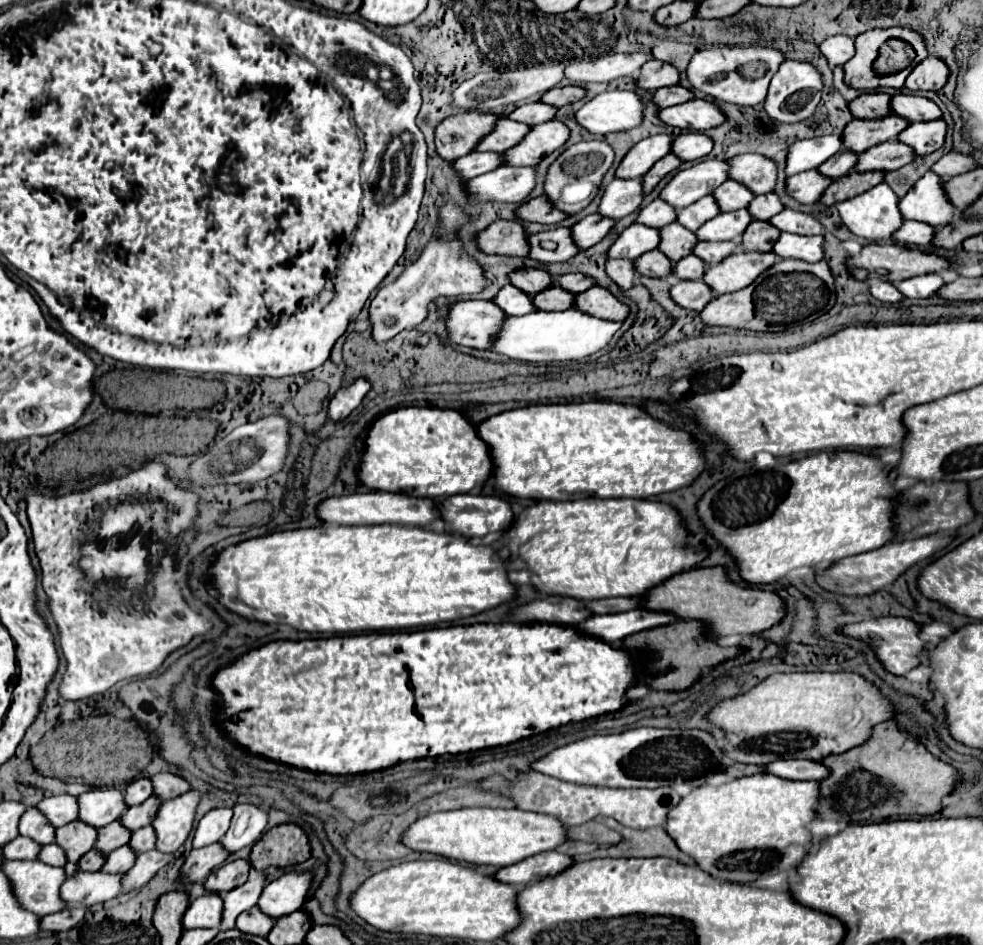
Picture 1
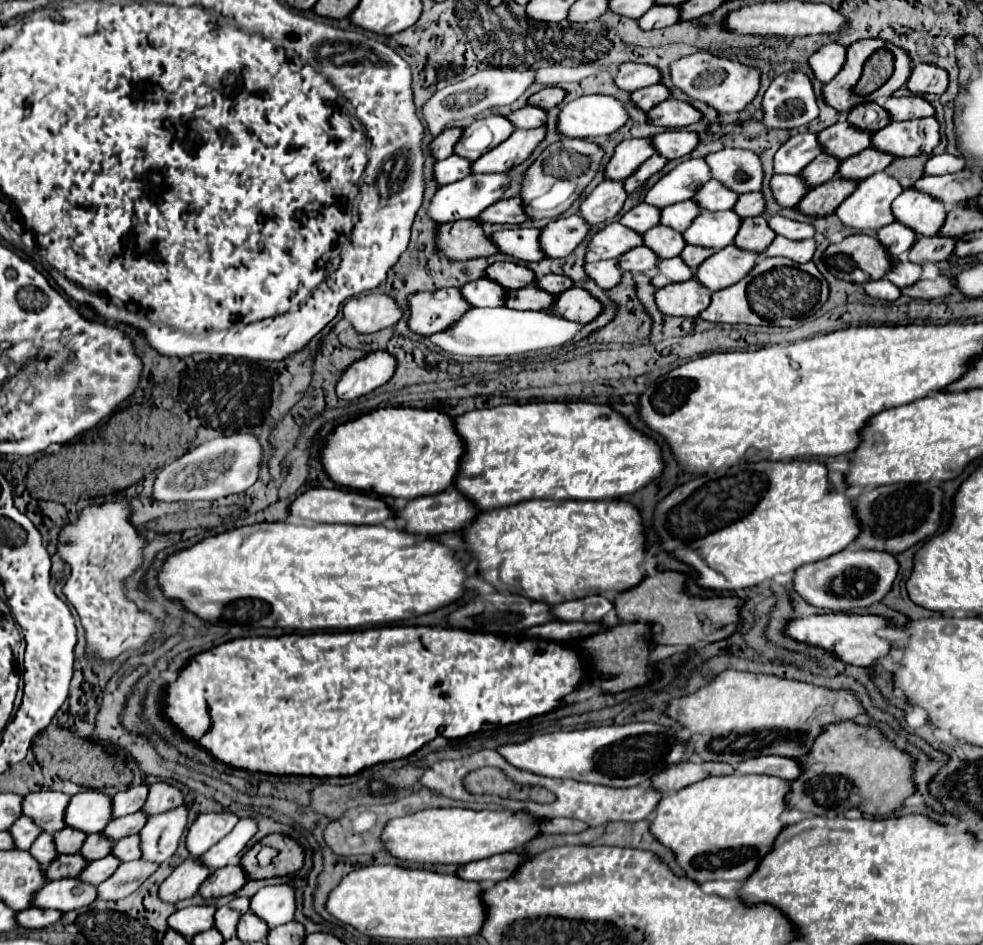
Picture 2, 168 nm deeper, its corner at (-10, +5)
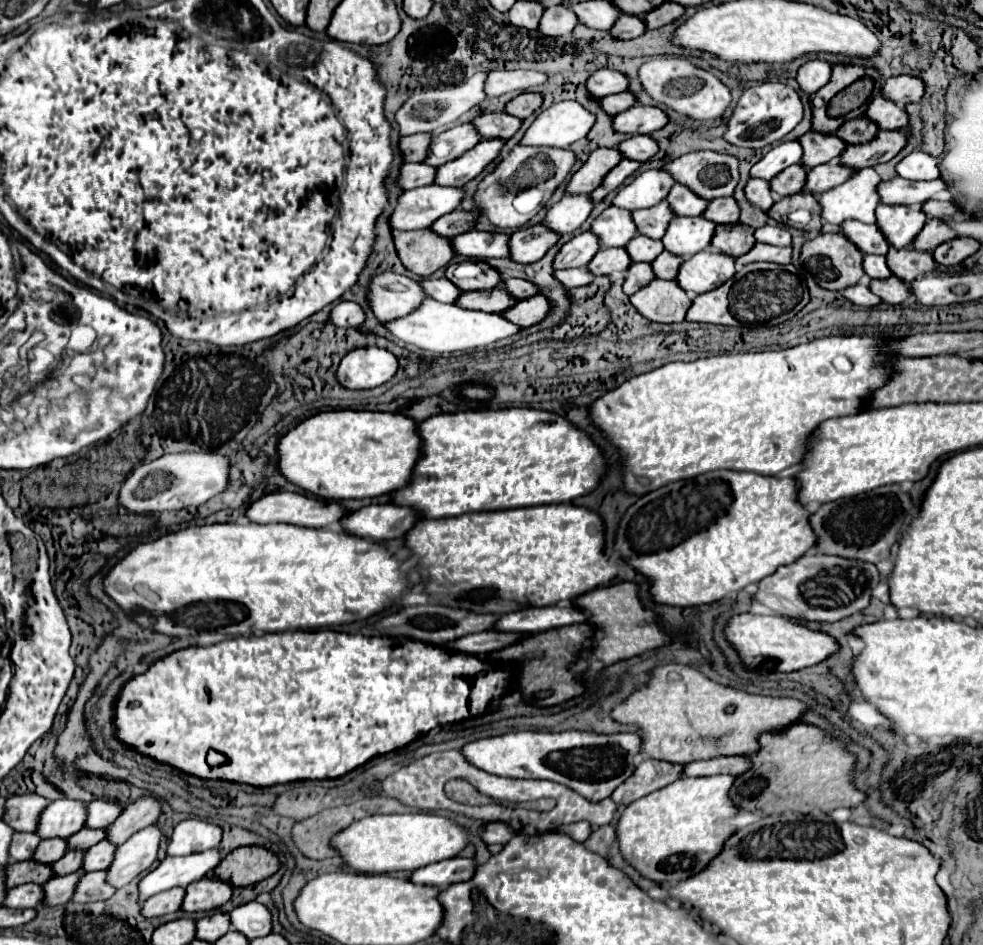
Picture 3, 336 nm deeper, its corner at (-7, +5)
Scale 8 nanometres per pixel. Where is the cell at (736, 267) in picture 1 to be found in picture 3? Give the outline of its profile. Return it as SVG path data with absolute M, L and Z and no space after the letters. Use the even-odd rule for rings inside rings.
M716 248L704 250L680 266L676 280L686 292L704 294L722 286L734 276L734 262L736 260L732 256L720 254Z

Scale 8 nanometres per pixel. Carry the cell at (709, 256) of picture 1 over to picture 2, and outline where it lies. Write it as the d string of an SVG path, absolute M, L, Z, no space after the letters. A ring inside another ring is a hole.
M685 246L679 254L679 258L695 270L695 266L699 266L699 262L703 262L703 258L709 258L713 250L707 250L707 248L699 248L699 246Z

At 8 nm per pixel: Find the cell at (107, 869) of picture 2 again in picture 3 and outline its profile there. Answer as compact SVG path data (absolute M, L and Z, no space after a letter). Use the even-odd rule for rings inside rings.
M78 870L76 874L66 874L66 876L56 876L50 878L50 882L44 884L44 892L46 892L46 904L48 906L58 906L58 904L66 904L68 900L72 900L72 894L76 892L76 882L86 874L86 870Z

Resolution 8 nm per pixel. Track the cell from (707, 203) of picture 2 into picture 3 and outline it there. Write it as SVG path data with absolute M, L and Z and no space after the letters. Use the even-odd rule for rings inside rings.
M676 184L668 198L666 198L674 210L676 216L700 216L704 214L704 206L708 206L710 200L700 198L698 194L692 194L692 190L688 190L688 186L680 186Z

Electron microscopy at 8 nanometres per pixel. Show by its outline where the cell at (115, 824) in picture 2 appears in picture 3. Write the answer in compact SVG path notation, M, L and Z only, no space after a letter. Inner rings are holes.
M82 828L80 832L72 834L68 838L68 848L72 850L88 850L90 846L94 846L96 842L104 840L106 830L98 830L98 828Z

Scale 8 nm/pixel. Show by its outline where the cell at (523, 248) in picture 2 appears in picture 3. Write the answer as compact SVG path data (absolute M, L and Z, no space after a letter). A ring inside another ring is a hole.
M470 230L452 238L456 254L466 258L508 258L508 232L478 232Z

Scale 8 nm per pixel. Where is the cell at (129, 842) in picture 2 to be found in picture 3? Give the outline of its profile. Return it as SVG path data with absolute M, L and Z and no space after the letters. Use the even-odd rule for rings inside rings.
M104 840L94 844L84 858L84 870L86 872L94 872L94 870L108 870L108 866L112 864L112 854L116 854L118 846L112 846L112 842Z

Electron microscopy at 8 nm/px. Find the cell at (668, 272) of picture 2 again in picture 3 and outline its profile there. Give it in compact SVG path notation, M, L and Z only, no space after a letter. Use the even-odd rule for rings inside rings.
M648 262L632 264L628 268L628 276L626 276L626 282L624 282L624 292L628 296L632 296L636 290L640 290L648 282L652 282L652 278L656 278L656 274L652 274L652 266Z

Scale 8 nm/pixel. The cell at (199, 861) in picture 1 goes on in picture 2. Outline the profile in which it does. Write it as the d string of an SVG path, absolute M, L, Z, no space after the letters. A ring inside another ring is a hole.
M187 858L183 864L179 864L169 878L165 878L159 886L159 898L163 902L175 904L179 900L191 898L197 894L201 882L209 876L211 872L205 870L205 866L199 866L195 858Z

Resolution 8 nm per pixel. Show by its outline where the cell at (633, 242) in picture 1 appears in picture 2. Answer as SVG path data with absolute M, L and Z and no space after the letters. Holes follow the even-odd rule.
M619 222L607 224L603 230L599 230L589 242L587 242L587 254L585 262L597 262L607 258L619 258L619 254L625 254L631 250L631 246L641 246L641 234L635 234L633 230L627 230Z

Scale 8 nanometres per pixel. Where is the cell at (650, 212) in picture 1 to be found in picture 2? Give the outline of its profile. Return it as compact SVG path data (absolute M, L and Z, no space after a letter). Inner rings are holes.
M641 202L633 206L629 212L625 212L619 218L619 222L637 234L645 234L649 228L659 224L659 208L647 206L645 202Z

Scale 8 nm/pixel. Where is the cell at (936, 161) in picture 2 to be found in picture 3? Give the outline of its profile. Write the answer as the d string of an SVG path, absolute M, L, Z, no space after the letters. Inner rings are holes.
M920 150L908 154L898 166L896 166L898 176L906 180L934 180L940 176L938 170L938 160L932 158L930 154L924 154Z

